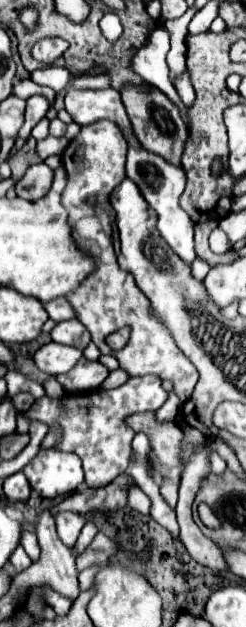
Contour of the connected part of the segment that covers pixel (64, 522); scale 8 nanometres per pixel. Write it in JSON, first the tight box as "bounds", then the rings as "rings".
{"bounds":[56,512,86,548],"rings":[[[62,512],[56,516],[56,528],[58,528],[58,538],[72,548],[76,544],[76,538],[82,530],[82,526],[86,524],[86,520],[80,514],[74,512]]]}

